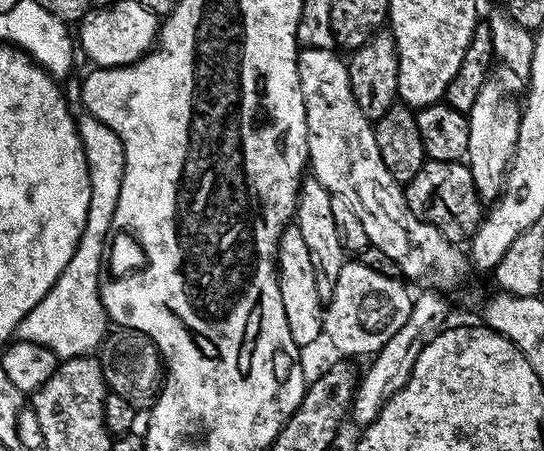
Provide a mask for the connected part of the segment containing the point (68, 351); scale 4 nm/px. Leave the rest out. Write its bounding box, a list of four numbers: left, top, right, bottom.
[16,114,124,360]

